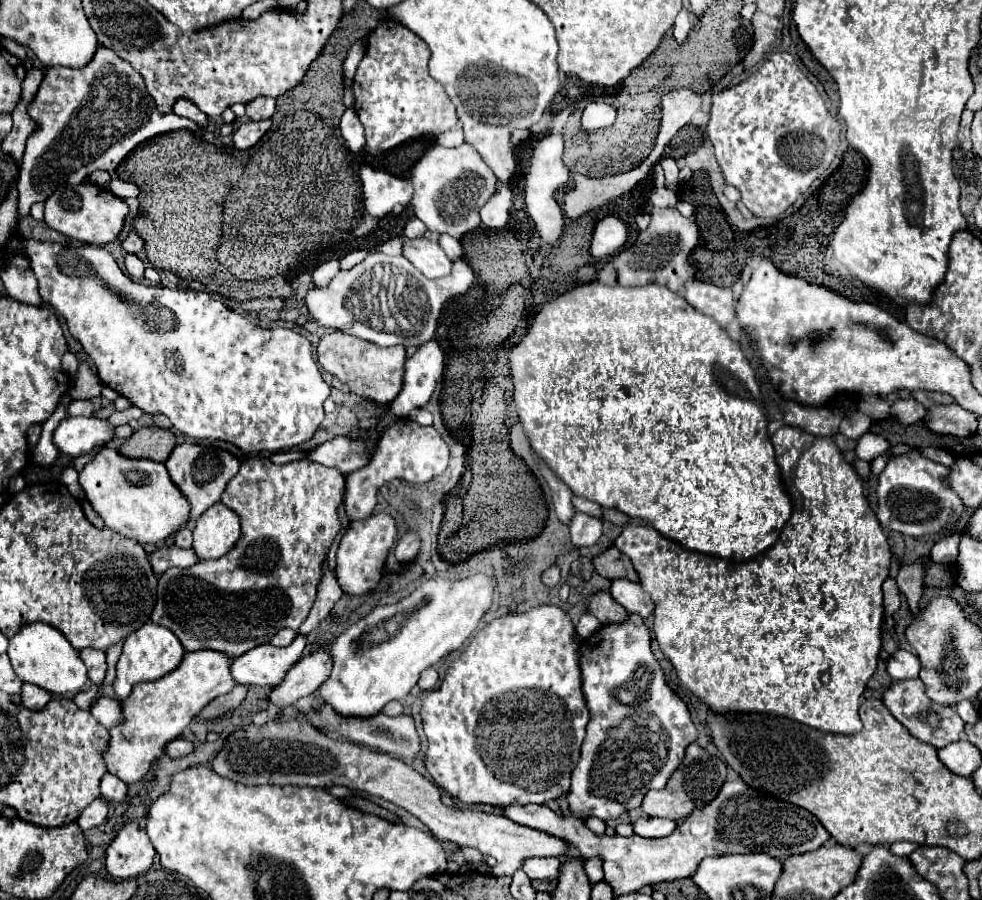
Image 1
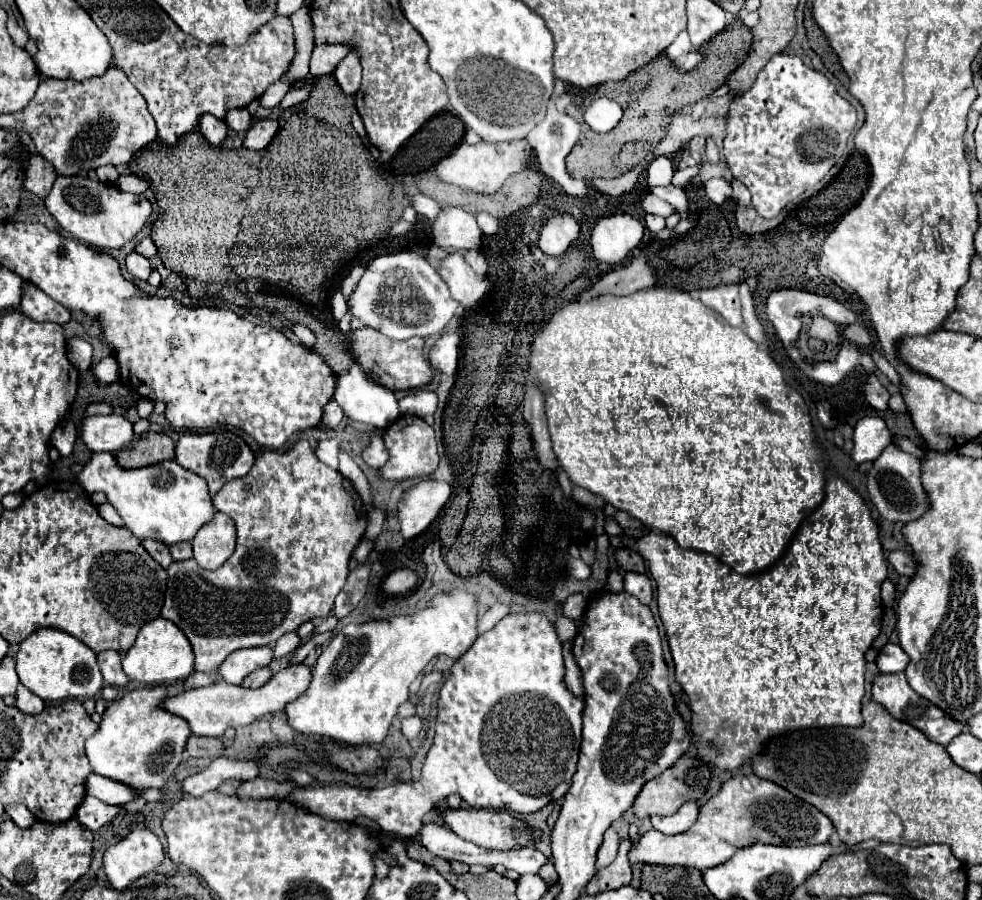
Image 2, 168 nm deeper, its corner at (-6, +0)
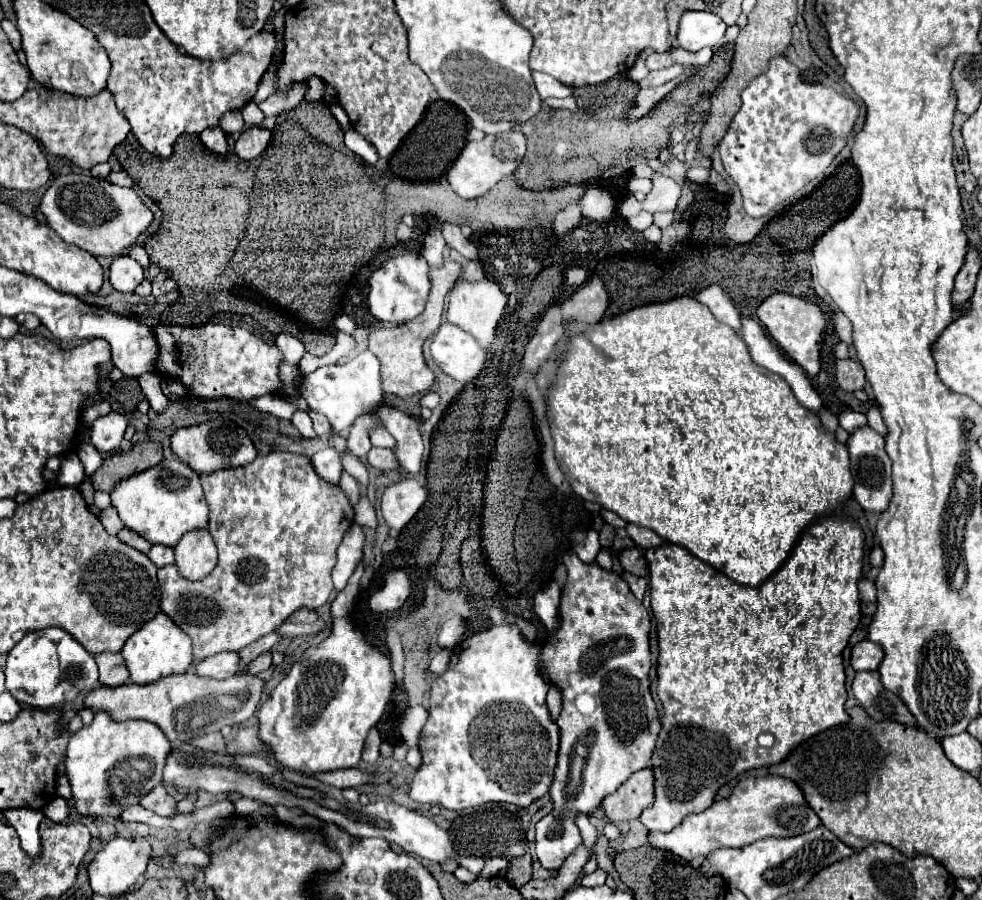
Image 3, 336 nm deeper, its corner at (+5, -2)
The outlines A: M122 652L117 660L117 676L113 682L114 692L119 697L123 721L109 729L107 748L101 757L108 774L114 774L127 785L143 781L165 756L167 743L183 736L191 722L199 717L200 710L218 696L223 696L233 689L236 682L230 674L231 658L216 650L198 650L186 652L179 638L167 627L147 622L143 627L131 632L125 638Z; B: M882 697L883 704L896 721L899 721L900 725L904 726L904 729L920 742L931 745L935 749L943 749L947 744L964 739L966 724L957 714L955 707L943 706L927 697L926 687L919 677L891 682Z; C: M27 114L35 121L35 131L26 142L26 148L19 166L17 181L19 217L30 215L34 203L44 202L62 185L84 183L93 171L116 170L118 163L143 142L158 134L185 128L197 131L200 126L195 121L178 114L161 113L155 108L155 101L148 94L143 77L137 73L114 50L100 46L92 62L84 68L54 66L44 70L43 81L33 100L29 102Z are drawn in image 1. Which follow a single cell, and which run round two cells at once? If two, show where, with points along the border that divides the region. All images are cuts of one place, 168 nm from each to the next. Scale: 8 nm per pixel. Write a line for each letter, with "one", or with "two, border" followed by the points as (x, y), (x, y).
A: two, border (186, 652), (175, 669), (157, 679), (139, 682), (124, 698), (119, 700)
B: one
C: one

